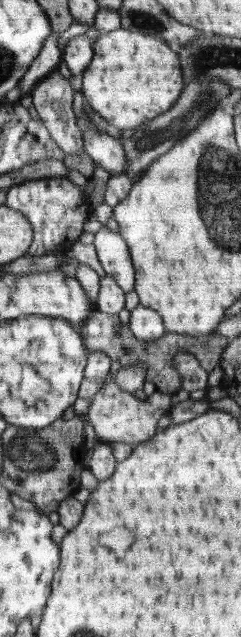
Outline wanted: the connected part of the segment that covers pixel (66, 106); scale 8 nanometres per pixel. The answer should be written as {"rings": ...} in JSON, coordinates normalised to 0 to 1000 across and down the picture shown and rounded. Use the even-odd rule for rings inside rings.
{"rings":[[[241,108],[207,113],[124,143],[158,184],[183,192],[203,212],[241,226],[241,231],[253,231],[257,237],[270,237],[282,243],[332,242],[353,235],[344,229],[344,207],[324,199],[315,182],[307,182],[307,174],[299,173],[303,146],[295,129],[257,119]]]}

